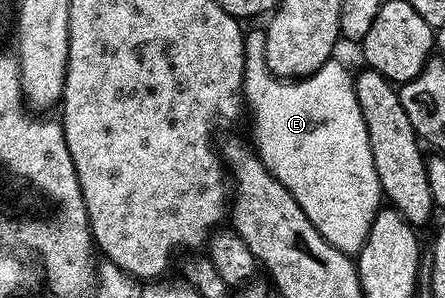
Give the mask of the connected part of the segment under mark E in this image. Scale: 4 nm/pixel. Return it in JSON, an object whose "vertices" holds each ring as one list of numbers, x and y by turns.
{"vertices":[[260,27,248,29,247,55,243,66,244,99,247,112,253,115,253,140,255,151,267,170,294,196,315,230,331,246,341,252,360,252,369,237,371,222,383,204,381,179,375,174,375,162,371,158,371,146,367,138,367,126,359,110,359,102,353,89,354,77,337,61,329,59,317,72,304,78,274,76,265,61,265,34]]}

